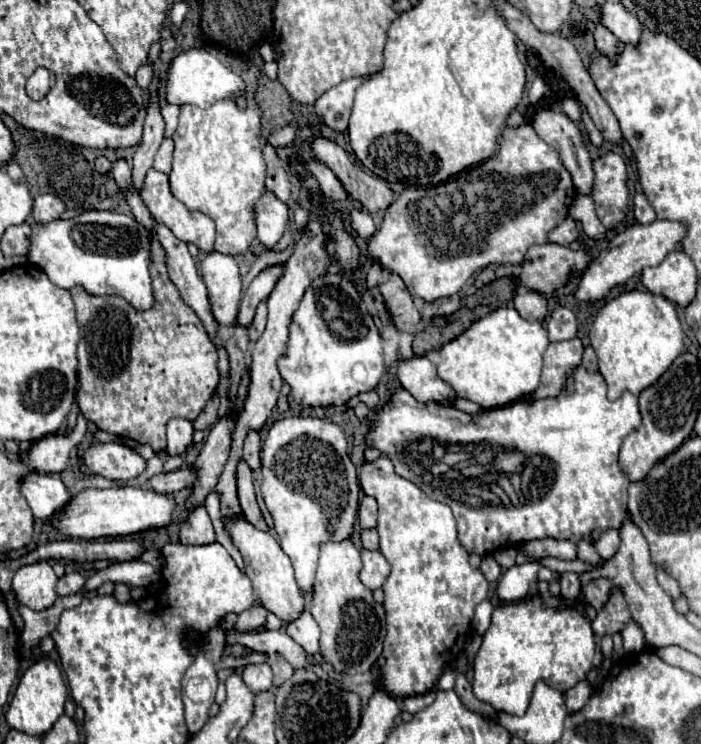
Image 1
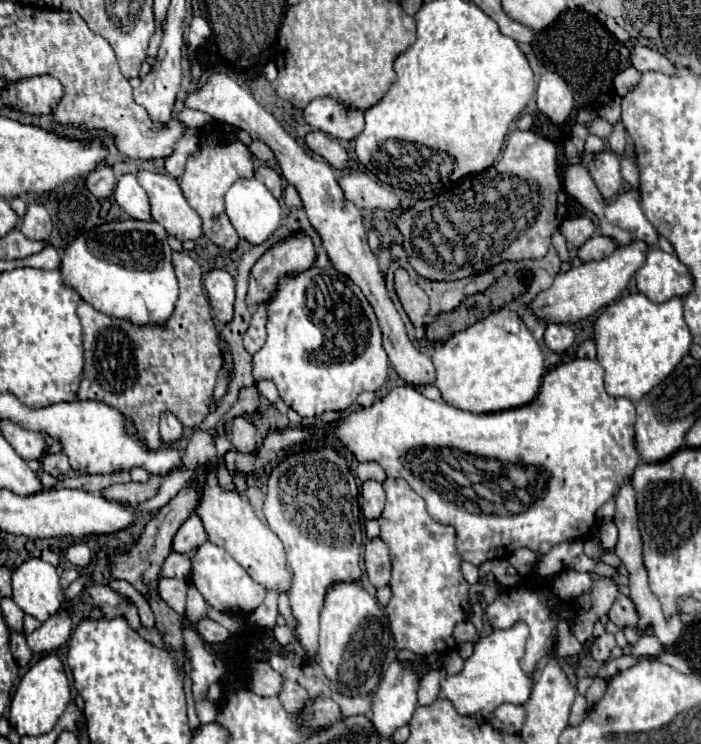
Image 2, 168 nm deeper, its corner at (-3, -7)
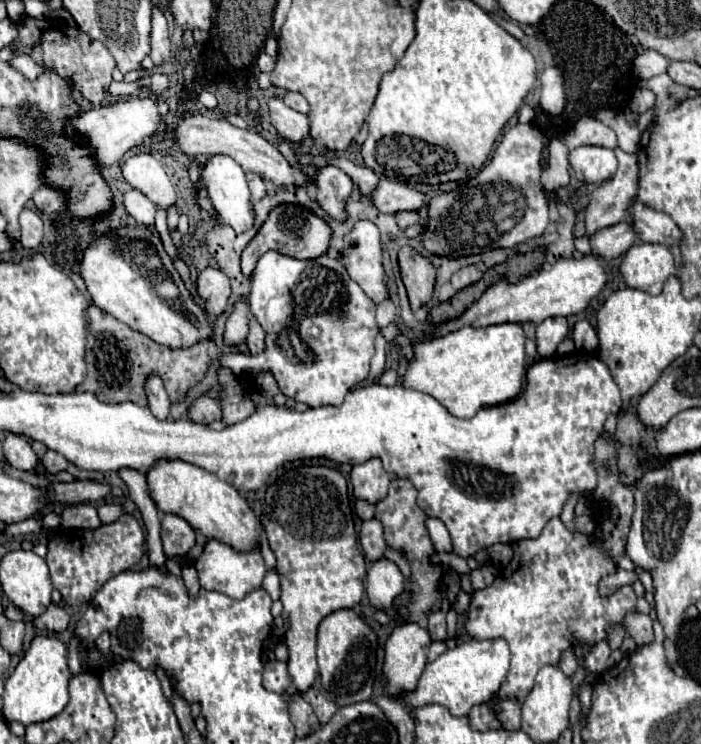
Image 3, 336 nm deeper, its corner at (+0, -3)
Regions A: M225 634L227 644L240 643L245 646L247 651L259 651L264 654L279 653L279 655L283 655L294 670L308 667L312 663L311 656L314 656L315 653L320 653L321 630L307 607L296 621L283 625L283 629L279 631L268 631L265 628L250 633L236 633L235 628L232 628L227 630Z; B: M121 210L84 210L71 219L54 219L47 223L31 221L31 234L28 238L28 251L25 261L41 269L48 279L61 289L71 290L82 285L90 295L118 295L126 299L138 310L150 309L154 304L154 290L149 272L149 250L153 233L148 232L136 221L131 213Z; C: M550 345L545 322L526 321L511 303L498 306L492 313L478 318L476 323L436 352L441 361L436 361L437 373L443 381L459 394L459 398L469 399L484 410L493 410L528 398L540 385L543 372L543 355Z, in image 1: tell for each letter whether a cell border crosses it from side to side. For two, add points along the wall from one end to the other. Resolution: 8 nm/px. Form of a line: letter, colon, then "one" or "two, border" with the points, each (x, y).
A: two, border (282, 629), (296, 640), (310, 656)
B: one
C: one

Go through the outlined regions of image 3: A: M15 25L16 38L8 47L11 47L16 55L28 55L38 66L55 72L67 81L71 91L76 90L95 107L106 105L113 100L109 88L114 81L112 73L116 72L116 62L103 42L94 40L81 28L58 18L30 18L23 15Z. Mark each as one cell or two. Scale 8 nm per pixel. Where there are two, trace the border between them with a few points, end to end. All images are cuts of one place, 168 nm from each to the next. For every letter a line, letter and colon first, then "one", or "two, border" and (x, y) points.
A: one

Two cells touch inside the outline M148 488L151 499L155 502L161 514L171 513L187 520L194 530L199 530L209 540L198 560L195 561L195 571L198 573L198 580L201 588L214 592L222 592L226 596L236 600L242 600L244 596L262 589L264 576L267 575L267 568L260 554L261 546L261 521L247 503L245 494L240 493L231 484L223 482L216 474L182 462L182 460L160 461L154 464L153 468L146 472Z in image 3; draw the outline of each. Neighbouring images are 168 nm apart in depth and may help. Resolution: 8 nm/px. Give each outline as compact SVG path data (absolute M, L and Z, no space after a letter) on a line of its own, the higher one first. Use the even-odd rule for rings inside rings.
M160 461L146 472L151 499L161 514L171 513L187 520L194 530L199 530L208 539L215 539L231 546L237 552L252 552L261 546L261 521L247 503L245 494L231 484L223 482L216 474L182 462Z
M209 539L204 545L203 553L194 563L201 588L222 592L236 600L242 600L251 592L262 589L264 576L267 575L268 570L260 554L260 549L254 549L252 552L237 552L231 546L222 544L215 539Z

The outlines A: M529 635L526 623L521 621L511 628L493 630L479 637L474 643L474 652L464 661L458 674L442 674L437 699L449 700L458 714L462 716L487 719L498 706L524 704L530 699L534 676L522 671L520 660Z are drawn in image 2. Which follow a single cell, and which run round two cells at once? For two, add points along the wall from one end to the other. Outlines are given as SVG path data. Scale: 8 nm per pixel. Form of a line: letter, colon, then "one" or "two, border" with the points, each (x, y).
A: one

